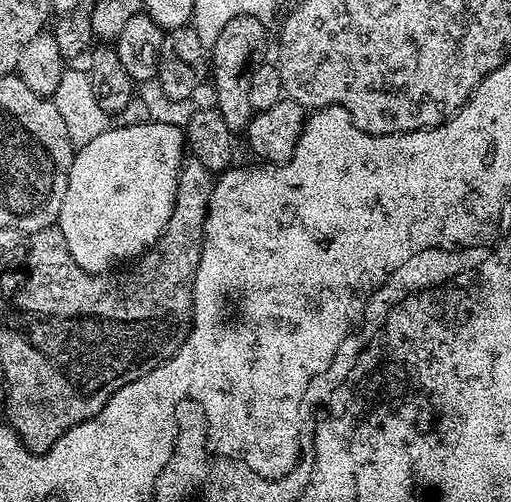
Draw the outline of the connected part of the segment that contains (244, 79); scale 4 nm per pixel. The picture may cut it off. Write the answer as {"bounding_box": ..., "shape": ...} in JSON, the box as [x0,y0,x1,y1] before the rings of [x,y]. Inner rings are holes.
{"bounding_box":[210,17,267,134],"shape":[[[235,17],[224,25],[219,39],[210,47],[211,86],[215,88],[215,108],[234,134],[244,133],[255,113],[251,104],[251,74],[267,46],[266,23],[255,17]]]}

